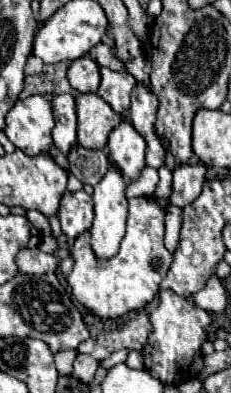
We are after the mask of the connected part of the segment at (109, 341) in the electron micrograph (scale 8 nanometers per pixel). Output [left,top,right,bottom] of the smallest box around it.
[78,295,160,361]

